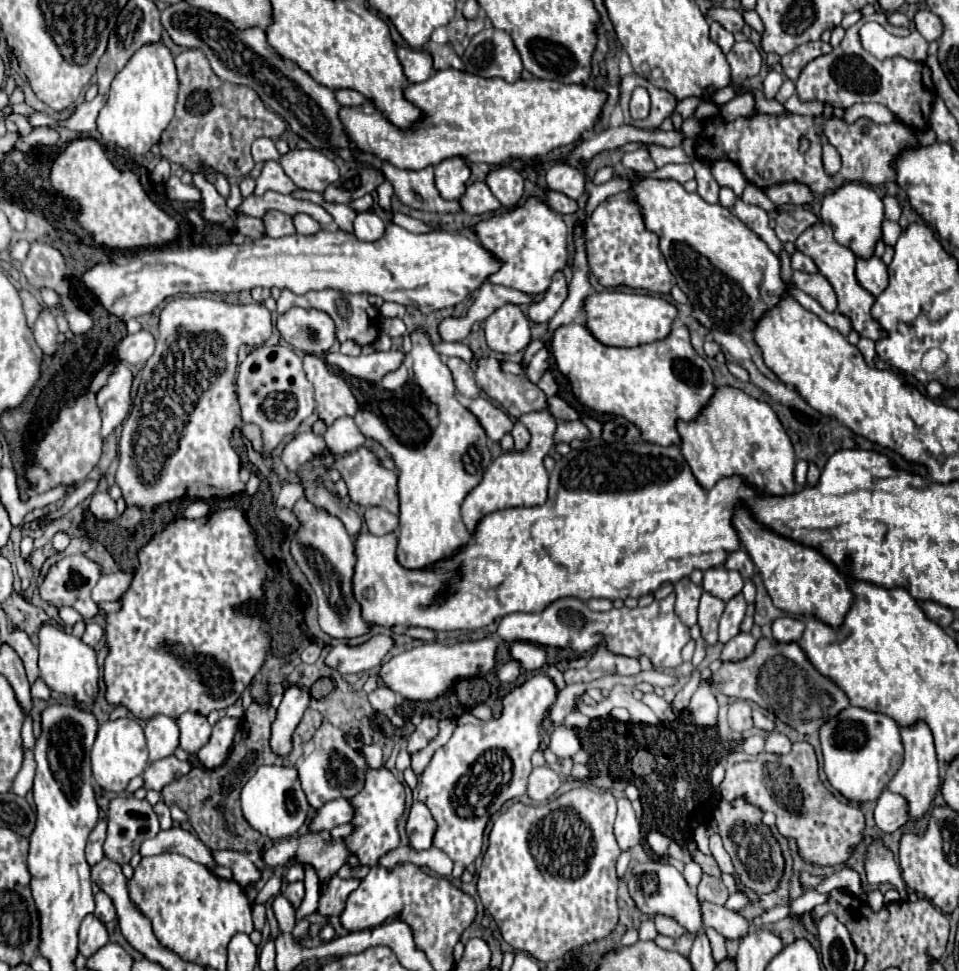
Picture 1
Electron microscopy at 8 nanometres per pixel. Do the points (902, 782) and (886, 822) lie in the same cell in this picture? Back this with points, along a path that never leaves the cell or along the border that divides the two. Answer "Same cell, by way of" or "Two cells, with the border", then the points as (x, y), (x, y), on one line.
Two cells, with the border (887, 788), (892, 793), (897, 793), (899, 796), (904, 797), (904, 799), (906, 800), (907, 821)

